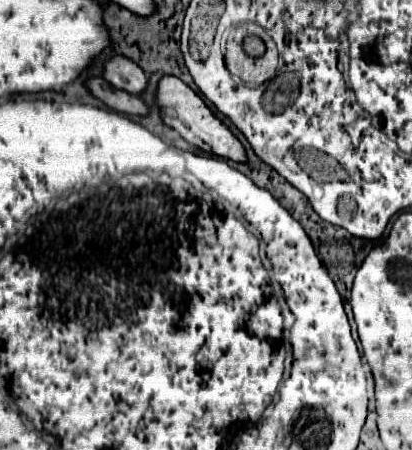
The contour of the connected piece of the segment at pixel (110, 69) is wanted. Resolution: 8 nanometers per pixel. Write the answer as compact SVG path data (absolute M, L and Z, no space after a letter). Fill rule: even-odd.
M113 56L107 60L105 80L109 80L115 88L125 90L129 94L143 94L149 84L145 72L125 56Z

